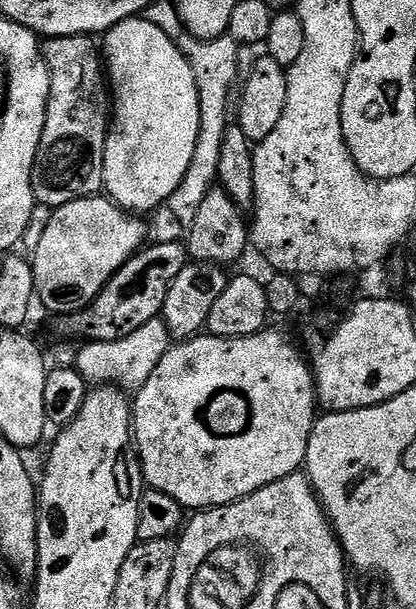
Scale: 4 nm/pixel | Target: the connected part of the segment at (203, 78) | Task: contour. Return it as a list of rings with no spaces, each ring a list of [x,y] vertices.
[[[188,33],[182,34],[177,43],[180,52],[184,52],[184,56],[192,64],[192,76],[196,76],[196,88],[198,89],[198,95],[202,97],[200,100],[200,136],[196,136],[196,153],[192,155],[192,164],[188,167],[188,173],[184,176],[184,180],[180,180],[180,188],[176,188],[176,192],[172,192],[168,203],[168,211],[170,210],[171,216],[182,225],[182,228],[188,228],[194,223],[197,213],[200,212],[200,204],[204,204],[204,196],[208,196],[208,192],[215,189],[218,182],[220,147],[224,144],[226,127],[231,125],[232,122],[231,99],[235,97],[236,87],[240,82],[240,74],[238,78],[238,53],[240,53],[240,47],[229,36],[213,38],[212,40],[200,40],[199,38],[193,38]]]

